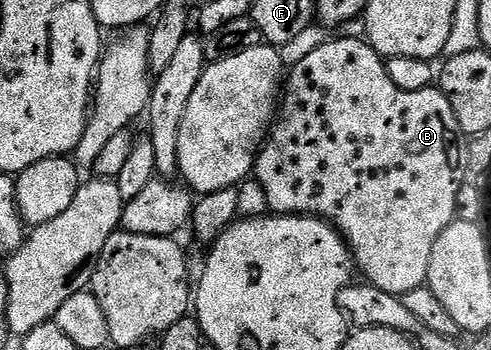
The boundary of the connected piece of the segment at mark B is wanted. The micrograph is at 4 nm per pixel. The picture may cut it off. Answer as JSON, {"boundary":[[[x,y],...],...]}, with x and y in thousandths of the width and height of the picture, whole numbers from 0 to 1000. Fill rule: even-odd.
{"boundary":[[[697,106],[699,111],[668,109],[621,174],[591,194],[580,226],[580,246],[572,260],[572,291],[564,306],[564,326],[552,354],[552,371],[527,423],[527,446],[519,451],[515,509],[527,520],[532,540],[540,540],[544,589],[564,614],[640,614],[658,626],[688,660],[690,674],[707,691],[715,714],[715,734],[723,743],[729,783],[754,817],[784,826],[784,837],[819,846],[841,826],[864,817],[874,780],[874,746],[882,734],[882,700],[890,700],[890,677],[916,637],[929,634],[931,551],[939,531],[935,489],[947,477],[947,431],[935,420],[939,377],[927,360],[923,311],[914,289],[902,274],[892,246],[880,243],[866,254],[827,260],[809,254],[800,231],[792,231],[788,183],[780,160],[770,157],[756,137],[756,126],[739,106]]]}

